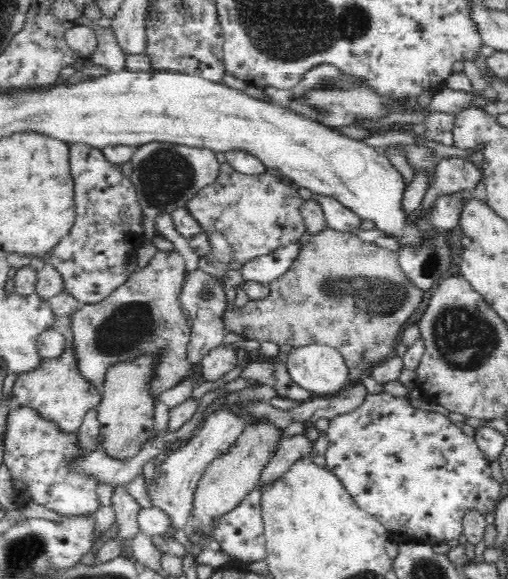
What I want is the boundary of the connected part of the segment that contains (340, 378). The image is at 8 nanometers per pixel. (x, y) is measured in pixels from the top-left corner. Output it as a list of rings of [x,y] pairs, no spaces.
[[[329,345],[291,349],[286,367],[293,381],[315,396],[329,396],[350,385],[349,367],[340,351]]]

